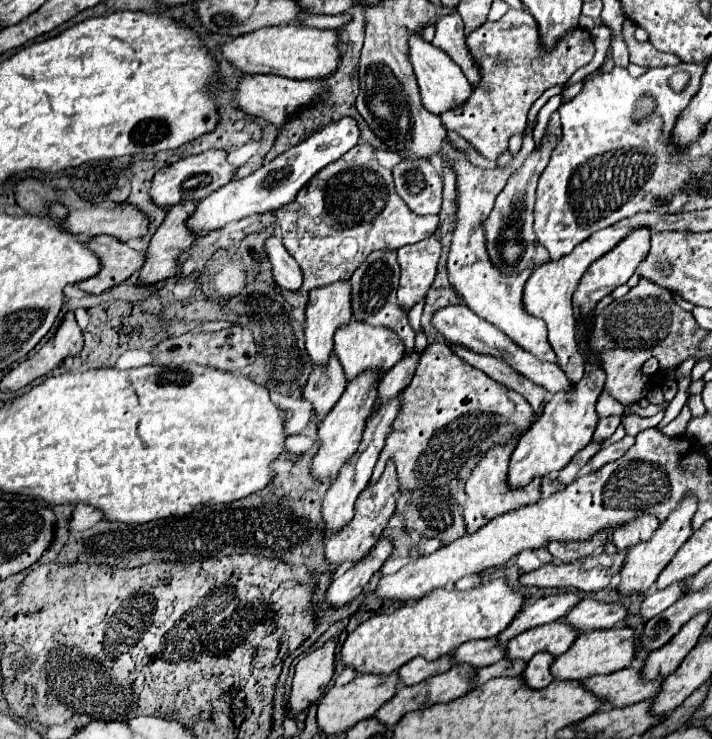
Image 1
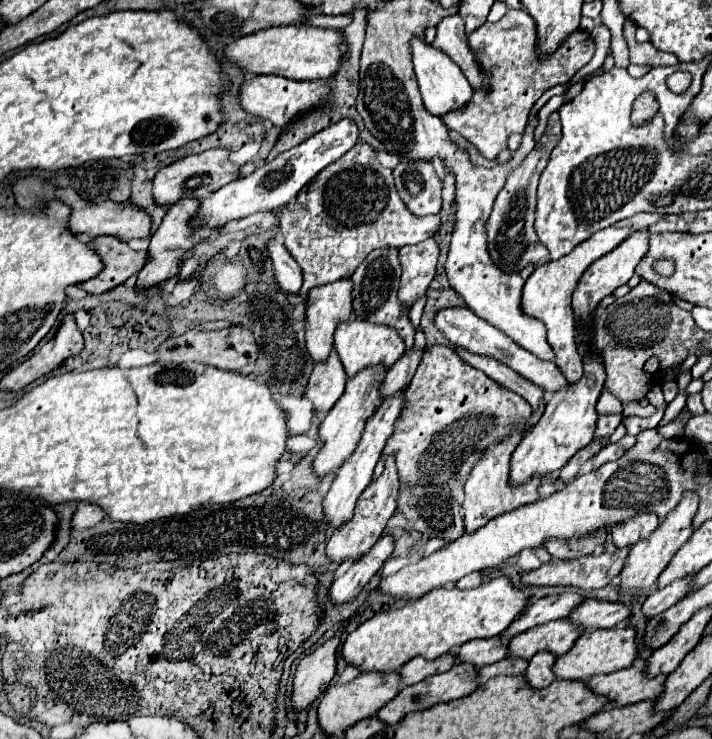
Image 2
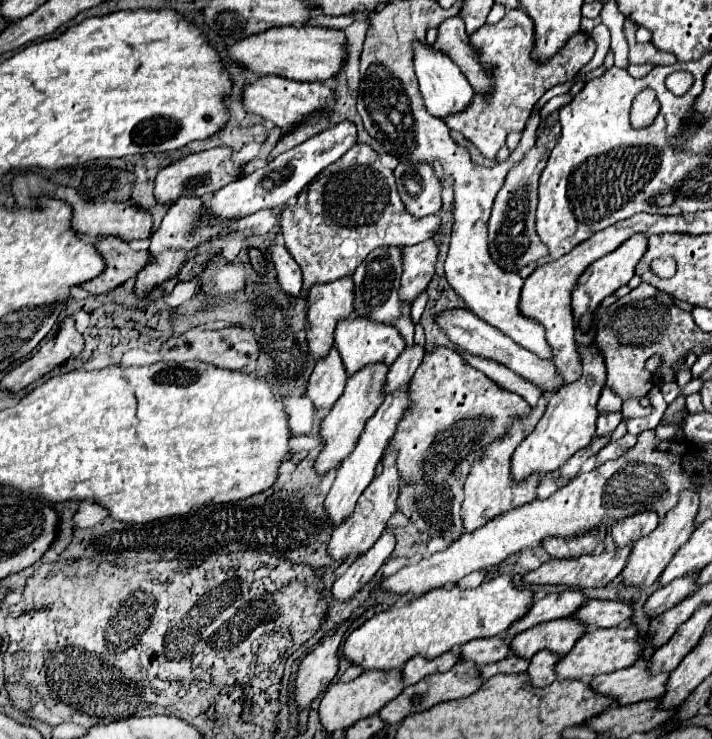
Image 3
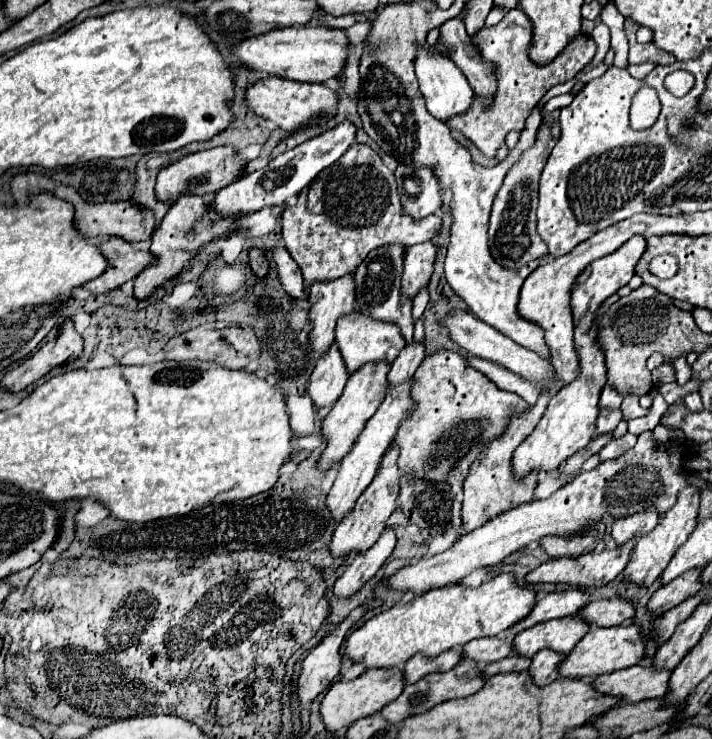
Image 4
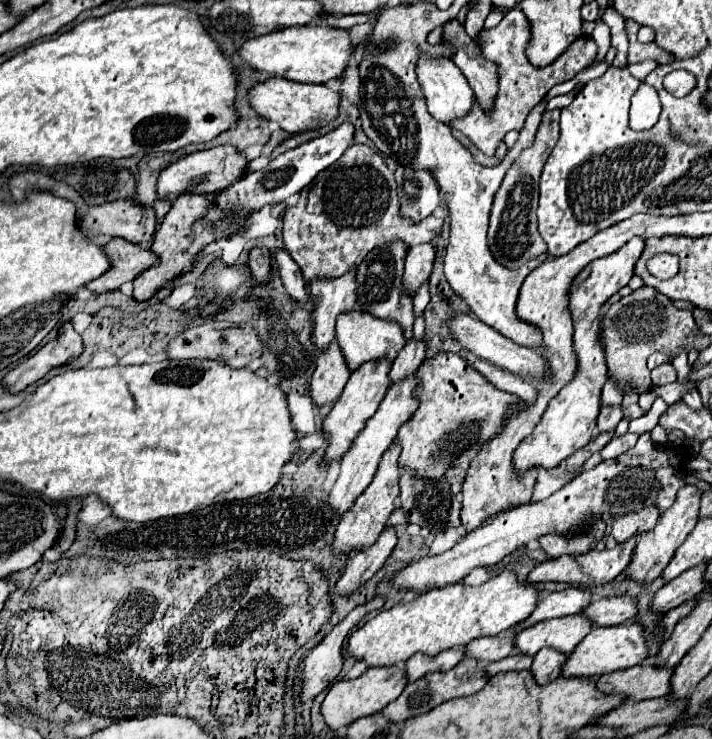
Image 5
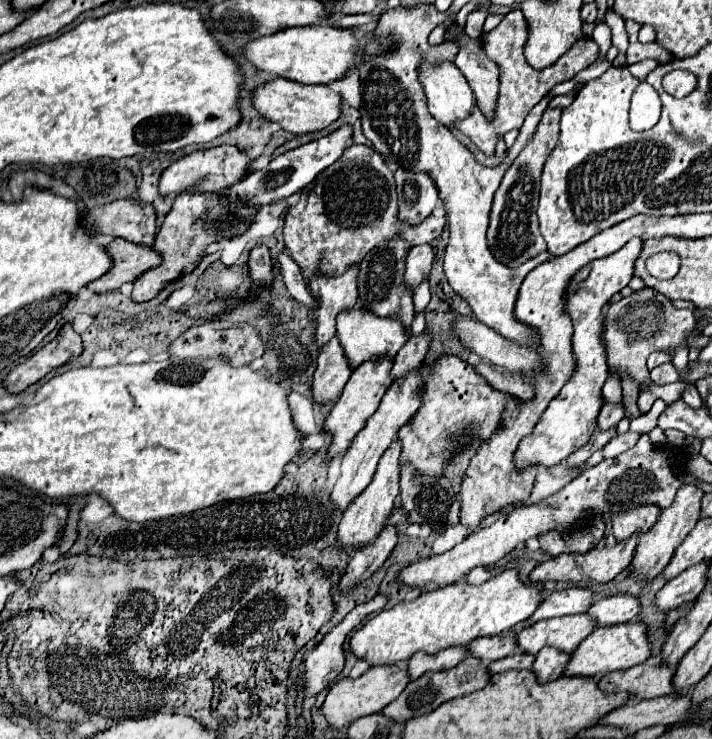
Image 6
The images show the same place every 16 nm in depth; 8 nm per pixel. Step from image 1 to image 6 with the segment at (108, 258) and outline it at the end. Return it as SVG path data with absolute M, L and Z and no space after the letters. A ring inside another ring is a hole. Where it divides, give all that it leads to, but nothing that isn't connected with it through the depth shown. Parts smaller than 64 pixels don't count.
M116 238L110 246L108 252L112 256L112 270L106 272L106 276L98 278L94 284L88 284L90 290L96 294L102 292L114 292L126 282L134 282L138 276L142 276L146 270L160 266L162 256L150 248L150 246L140 246L122 238Z

